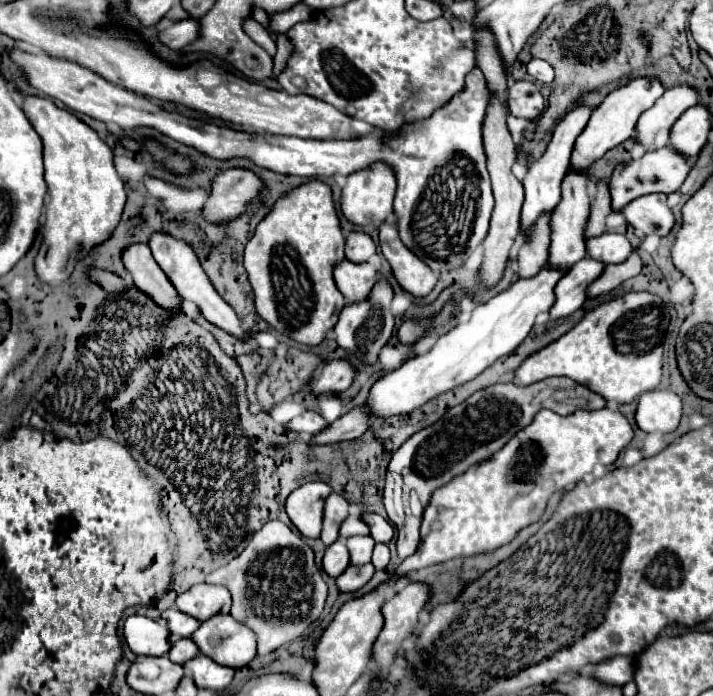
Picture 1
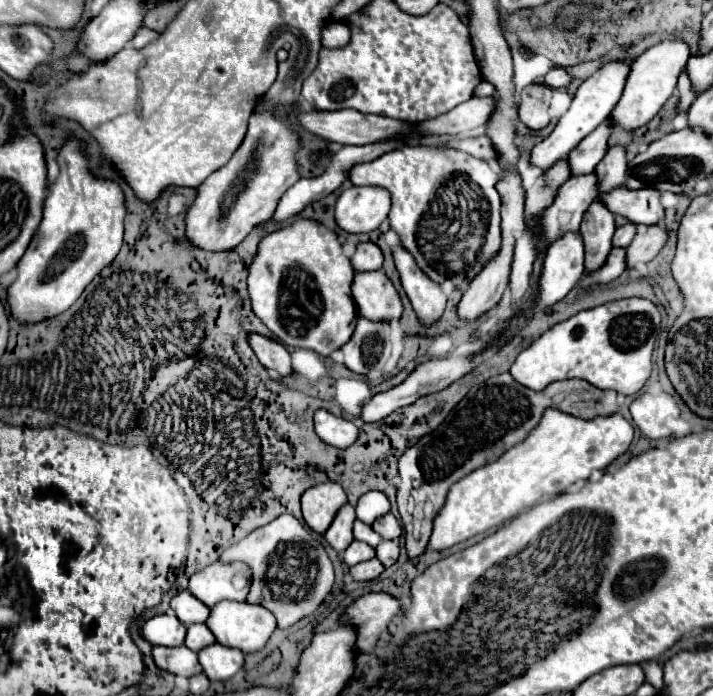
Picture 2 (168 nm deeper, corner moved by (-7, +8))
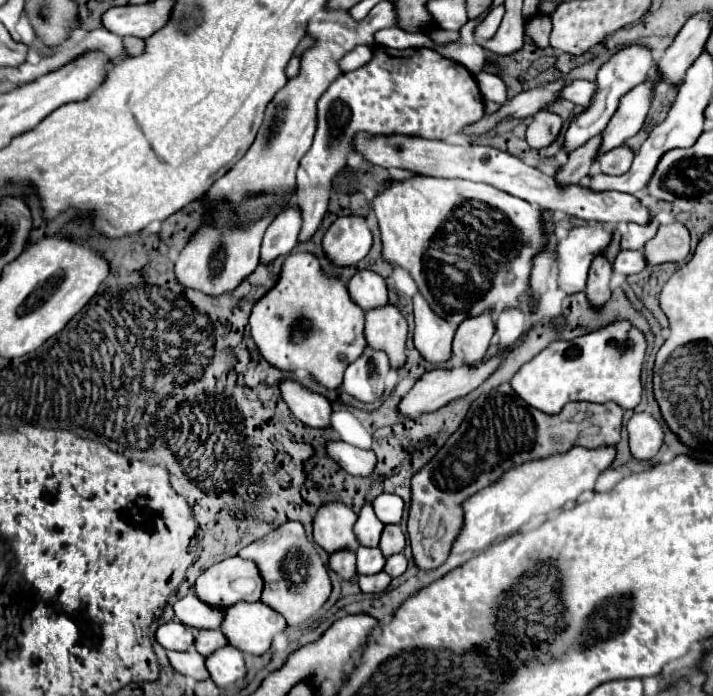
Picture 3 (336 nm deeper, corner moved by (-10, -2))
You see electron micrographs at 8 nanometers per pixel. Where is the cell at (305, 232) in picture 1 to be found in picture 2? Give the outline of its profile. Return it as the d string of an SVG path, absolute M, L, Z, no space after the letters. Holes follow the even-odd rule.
M314 220L292 222L262 238L258 246L258 256L248 274L252 310L278 342L330 356L350 340L356 328L354 318L358 314L350 290L354 270L382 270L382 260L380 248L372 242L364 242L358 244L350 264L334 232Z

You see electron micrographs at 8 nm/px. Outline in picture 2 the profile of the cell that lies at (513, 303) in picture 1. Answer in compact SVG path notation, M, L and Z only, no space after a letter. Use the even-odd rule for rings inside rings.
M566 232L548 246L542 276L538 280L538 308L560 302L584 272L584 246L580 232Z

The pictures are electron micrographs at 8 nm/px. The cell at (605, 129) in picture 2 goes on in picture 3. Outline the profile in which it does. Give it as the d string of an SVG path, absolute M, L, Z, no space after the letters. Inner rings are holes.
M653 74L649 80L651 82L643 82L623 96L617 112L609 120L607 128L603 130L603 146L599 146L599 156L609 152L611 148L625 144L627 138L631 138L635 132L641 130L651 106L651 96L655 88Z

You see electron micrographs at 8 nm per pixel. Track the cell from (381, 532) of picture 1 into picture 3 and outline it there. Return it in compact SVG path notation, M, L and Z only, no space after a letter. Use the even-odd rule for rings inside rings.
M387 524L381 534L379 550L383 552L383 556L391 556L391 554L401 552L403 548L405 548L405 536L403 536L399 524Z

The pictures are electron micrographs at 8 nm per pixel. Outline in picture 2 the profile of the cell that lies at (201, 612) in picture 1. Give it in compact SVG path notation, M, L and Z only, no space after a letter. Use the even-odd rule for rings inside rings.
M216 560L190 578L190 592L208 608L220 600L244 602L250 590L250 578L252 572L246 564L224 564Z

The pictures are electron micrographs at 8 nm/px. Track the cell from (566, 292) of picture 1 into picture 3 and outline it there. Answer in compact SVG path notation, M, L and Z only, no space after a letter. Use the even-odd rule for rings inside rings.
M621 250L613 262L613 270L617 274L623 274L623 276L631 276L631 274L637 274L645 268L645 260L643 260L643 254L641 252L631 252L631 250Z

